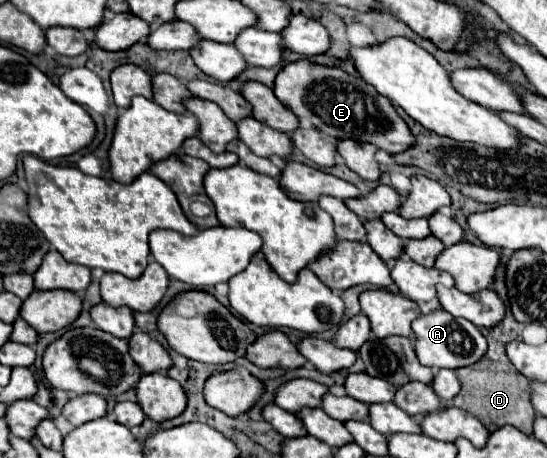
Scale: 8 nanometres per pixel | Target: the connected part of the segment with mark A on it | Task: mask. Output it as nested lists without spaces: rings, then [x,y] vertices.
[[[443,308],[433,310],[429,314],[421,314],[417,320],[413,320],[413,334],[413,348],[419,356],[419,362],[431,368],[455,370],[461,366],[469,366],[475,364],[475,360],[479,360],[487,350],[487,340],[475,324],[471,324],[465,318],[455,318],[447,314],[447,310]]]

